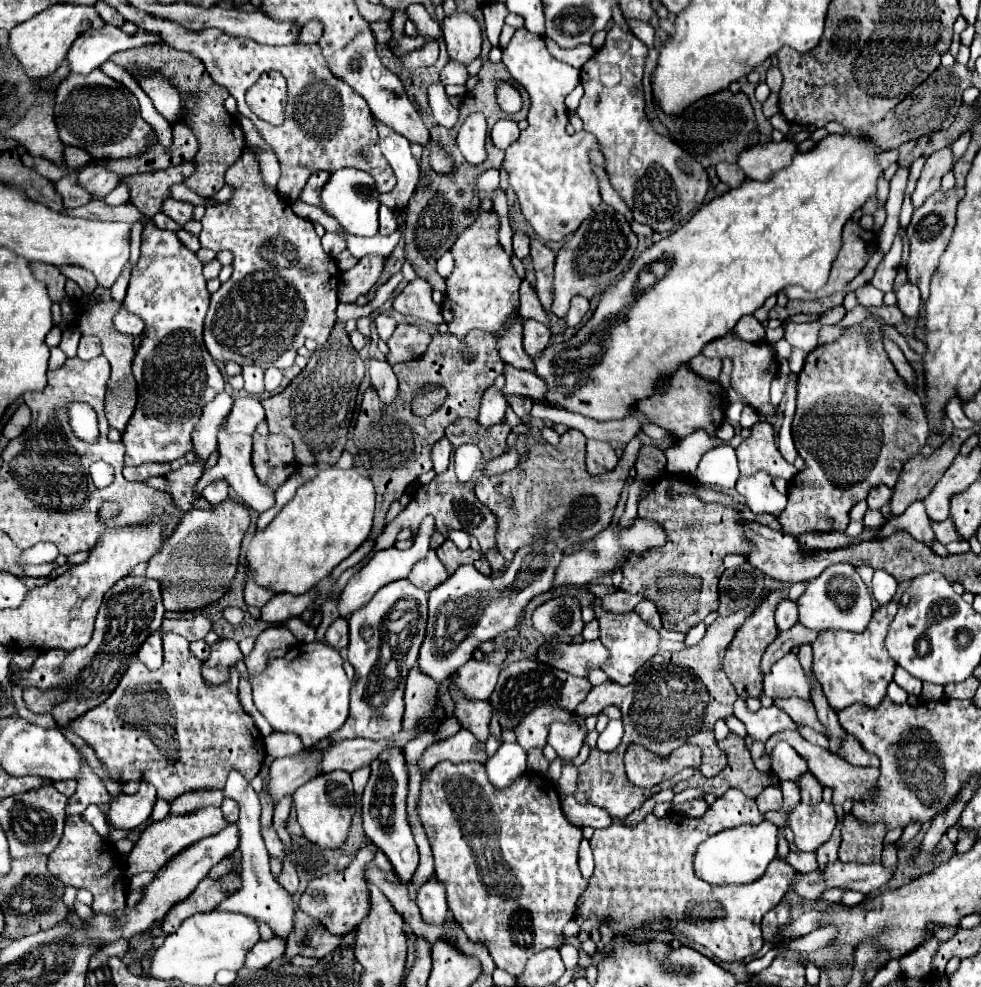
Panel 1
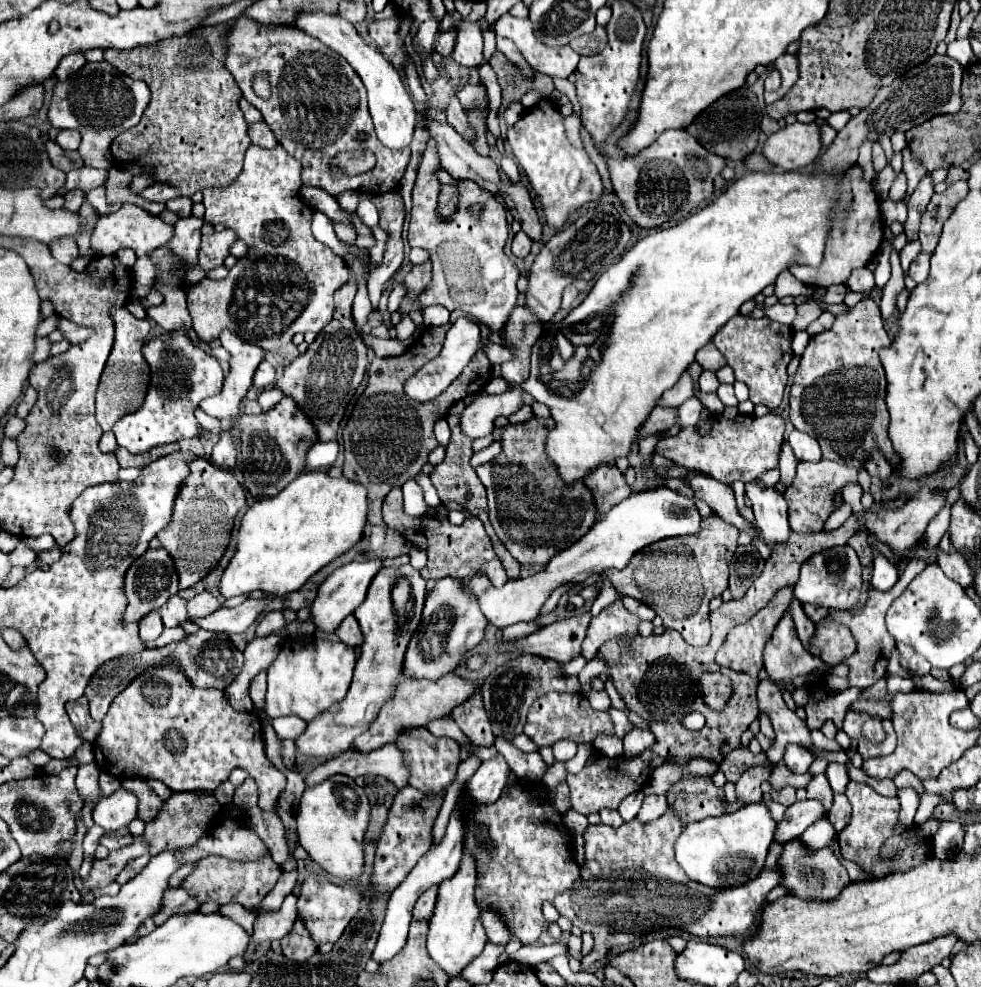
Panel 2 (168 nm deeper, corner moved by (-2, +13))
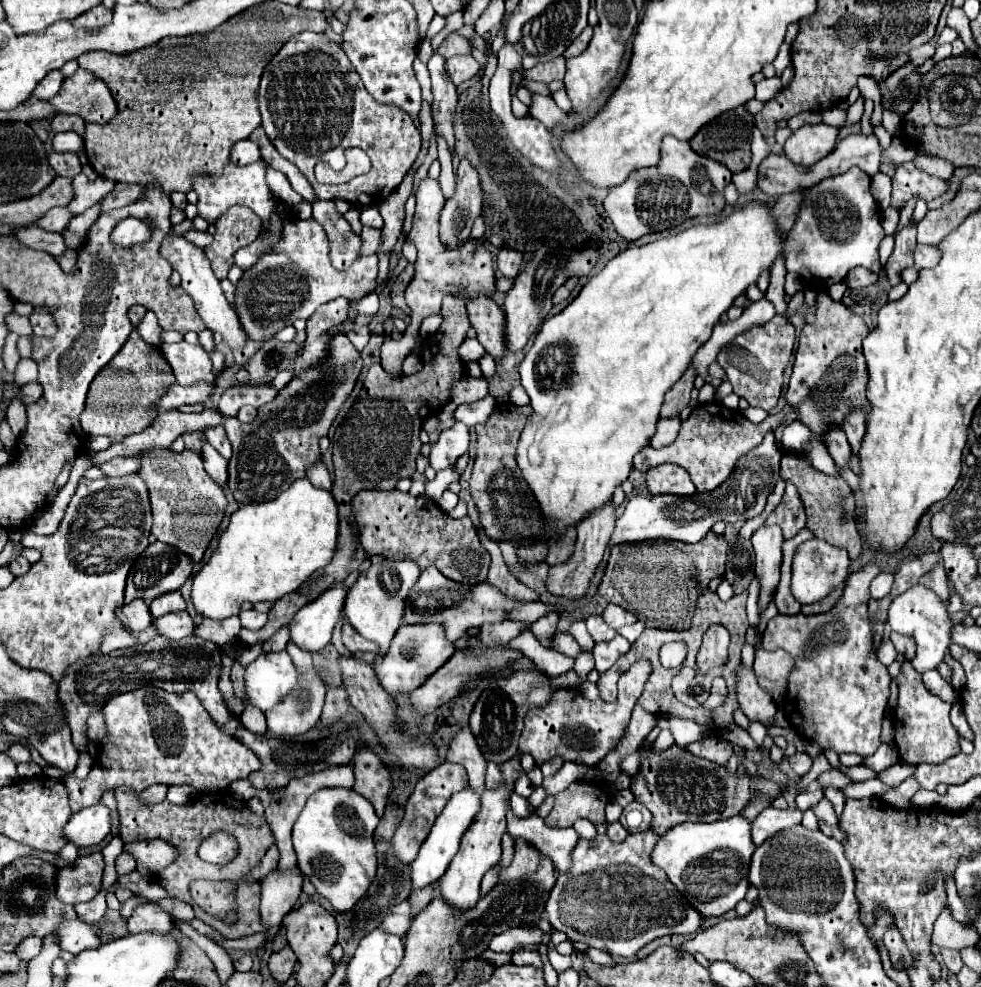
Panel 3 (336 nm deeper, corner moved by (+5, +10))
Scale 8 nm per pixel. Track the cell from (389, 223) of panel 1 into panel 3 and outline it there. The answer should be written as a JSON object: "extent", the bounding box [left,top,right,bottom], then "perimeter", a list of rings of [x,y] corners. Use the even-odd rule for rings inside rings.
{"extent":[361,228,381,254],"perimeter":[[[363,228],[361,238],[363,238],[363,254],[377,254],[379,252],[379,246],[381,246],[381,230]]]}

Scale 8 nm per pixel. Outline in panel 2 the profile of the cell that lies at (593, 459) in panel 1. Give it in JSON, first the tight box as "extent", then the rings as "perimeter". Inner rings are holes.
{"extent":[584,467,630,521],"perimeter":[[[598,467],[584,479],[584,485],[592,491],[596,501],[596,521],[604,519],[606,513],[626,497],[630,497],[630,487],[624,481],[624,475],[616,467]]]}

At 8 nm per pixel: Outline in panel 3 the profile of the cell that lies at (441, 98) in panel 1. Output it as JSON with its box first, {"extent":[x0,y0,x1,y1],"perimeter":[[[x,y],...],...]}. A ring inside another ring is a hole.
{"extent":[441,158,481,246],"perimeter":[[[461,158],[457,168],[457,192],[445,202],[441,212],[441,238],[447,246],[457,246],[467,240],[475,218],[481,214],[481,184],[475,166]]]}

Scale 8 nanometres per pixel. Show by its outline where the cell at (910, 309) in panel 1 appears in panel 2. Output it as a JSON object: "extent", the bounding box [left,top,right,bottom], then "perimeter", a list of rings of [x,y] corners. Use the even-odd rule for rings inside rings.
{"extent":[910,251,930,283],"perimeter":[[[922,251],[922,253],[918,253],[918,257],[910,265],[910,277],[916,283],[924,283],[928,277],[928,269],[930,269],[930,255]]]}

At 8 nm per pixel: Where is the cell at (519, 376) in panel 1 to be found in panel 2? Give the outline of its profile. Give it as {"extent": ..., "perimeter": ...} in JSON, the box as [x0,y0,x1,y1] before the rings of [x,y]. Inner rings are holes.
{"extent":[484,343,510,365],"perimeter":[[[486,343],[484,353],[492,365],[502,365],[502,363],[510,361],[510,351],[506,351],[506,347],[498,345],[498,343]]]}

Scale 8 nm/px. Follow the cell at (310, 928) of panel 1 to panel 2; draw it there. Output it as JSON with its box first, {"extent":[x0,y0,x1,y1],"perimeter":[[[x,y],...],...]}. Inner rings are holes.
{"extent":[282,919,316,963],"perimeter":[[[298,919],[292,927],[292,931],[282,939],[282,955],[290,961],[304,963],[316,953],[314,941],[310,939],[310,933],[306,931],[304,923]]]}

